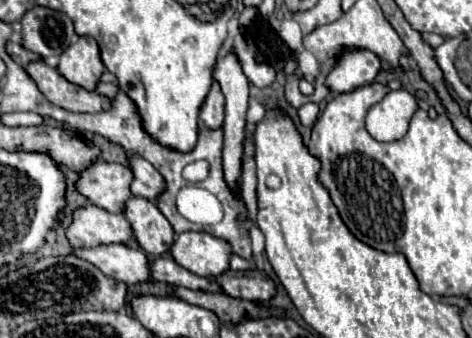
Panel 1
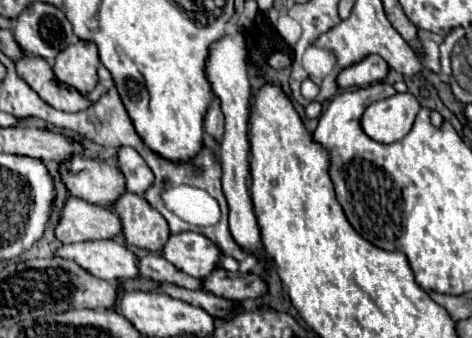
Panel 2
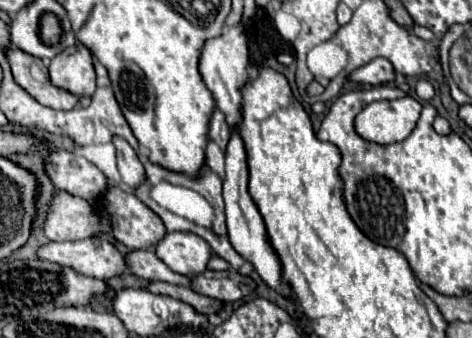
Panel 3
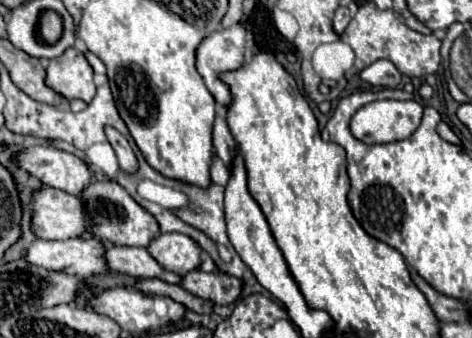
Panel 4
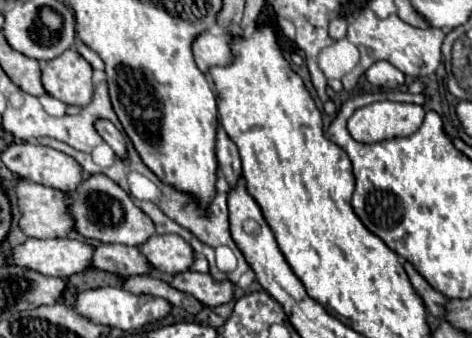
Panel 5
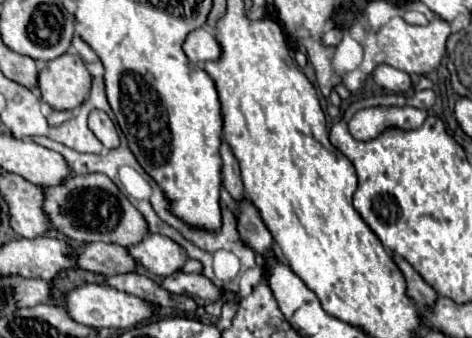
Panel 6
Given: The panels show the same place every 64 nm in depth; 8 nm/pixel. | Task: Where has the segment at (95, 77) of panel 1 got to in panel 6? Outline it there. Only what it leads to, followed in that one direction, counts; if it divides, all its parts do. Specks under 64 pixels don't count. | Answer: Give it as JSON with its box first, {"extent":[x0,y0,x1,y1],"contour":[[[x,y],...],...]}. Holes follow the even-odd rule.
{"extent":[40,54,92,110],"contour":[[[62,54],[40,70],[42,100],[58,110],[78,108],[90,92],[92,76],[78,54]]]}

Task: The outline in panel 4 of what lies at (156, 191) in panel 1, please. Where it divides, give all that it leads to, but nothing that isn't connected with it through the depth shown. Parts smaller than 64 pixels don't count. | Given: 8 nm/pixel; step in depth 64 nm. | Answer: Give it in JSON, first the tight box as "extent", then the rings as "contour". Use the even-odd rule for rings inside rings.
{"extent":[104,128,138,174],"contour":[[[104,128],[106,130],[106,136],[108,136],[108,142],[112,144],[116,156],[118,156],[118,164],[120,164],[120,170],[126,172],[126,174],[134,174],[138,170],[138,160],[128,144],[128,140],[114,128]]]}

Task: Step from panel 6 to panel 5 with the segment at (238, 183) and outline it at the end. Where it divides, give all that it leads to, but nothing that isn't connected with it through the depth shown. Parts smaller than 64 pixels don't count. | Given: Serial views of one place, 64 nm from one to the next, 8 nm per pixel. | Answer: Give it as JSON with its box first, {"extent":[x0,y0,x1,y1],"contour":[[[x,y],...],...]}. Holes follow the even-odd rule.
{"extent":[216,124,242,186],"contour":[[[218,124],[218,132],[216,132],[216,158],[218,158],[218,166],[224,172],[228,184],[236,186],[236,180],[242,174],[240,154],[238,154],[236,144],[230,140],[230,136],[224,132],[224,128],[220,124]]]}

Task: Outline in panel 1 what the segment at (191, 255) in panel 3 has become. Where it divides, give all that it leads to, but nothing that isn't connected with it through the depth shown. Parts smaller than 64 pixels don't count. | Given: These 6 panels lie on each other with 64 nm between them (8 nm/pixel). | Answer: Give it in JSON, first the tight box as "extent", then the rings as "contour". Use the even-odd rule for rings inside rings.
{"extent":[170,232,232,278],"contour":[[[184,232],[176,236],[170,254],[192,274],[216,278],[230,268],[232,248],[226,240],[208,232]]]}

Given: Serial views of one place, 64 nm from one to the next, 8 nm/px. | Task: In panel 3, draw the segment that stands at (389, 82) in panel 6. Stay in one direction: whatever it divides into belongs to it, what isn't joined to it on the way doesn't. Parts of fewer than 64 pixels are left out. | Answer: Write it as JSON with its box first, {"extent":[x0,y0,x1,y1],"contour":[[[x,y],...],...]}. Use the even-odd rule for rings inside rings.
{"extent":[348,58,394,86],"contour":[[[374,58],[368,64],[356,68],[354,72],[350,72],[348,80],[358,82],[358,84],[370,84],[370,86],[380,86],[386,82],[394,80],[394,68],[388,60],[384,58]]]}

